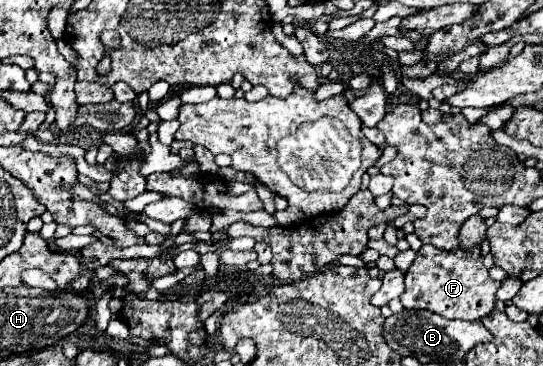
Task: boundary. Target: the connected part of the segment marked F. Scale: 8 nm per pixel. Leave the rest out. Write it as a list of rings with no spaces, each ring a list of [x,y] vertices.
[[[422,245],[414,263],[406,271],[406,291],[402,293],[400,301],[406,309],[426,309],[446,319],[478,321],[494,309],[498,289],[500,281],[490,279],[484,263],[480,265],[480,247],[478,251],[476,247],[468,251],[442,251],[432,245]]]

